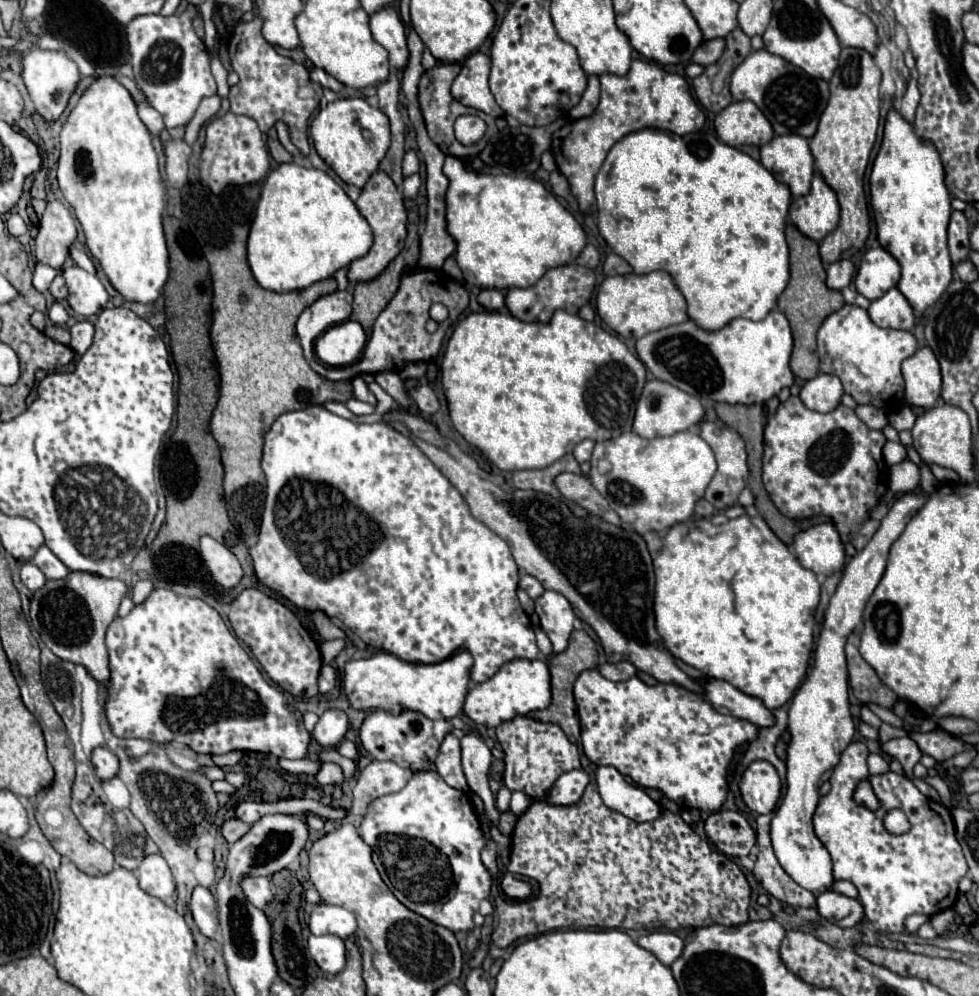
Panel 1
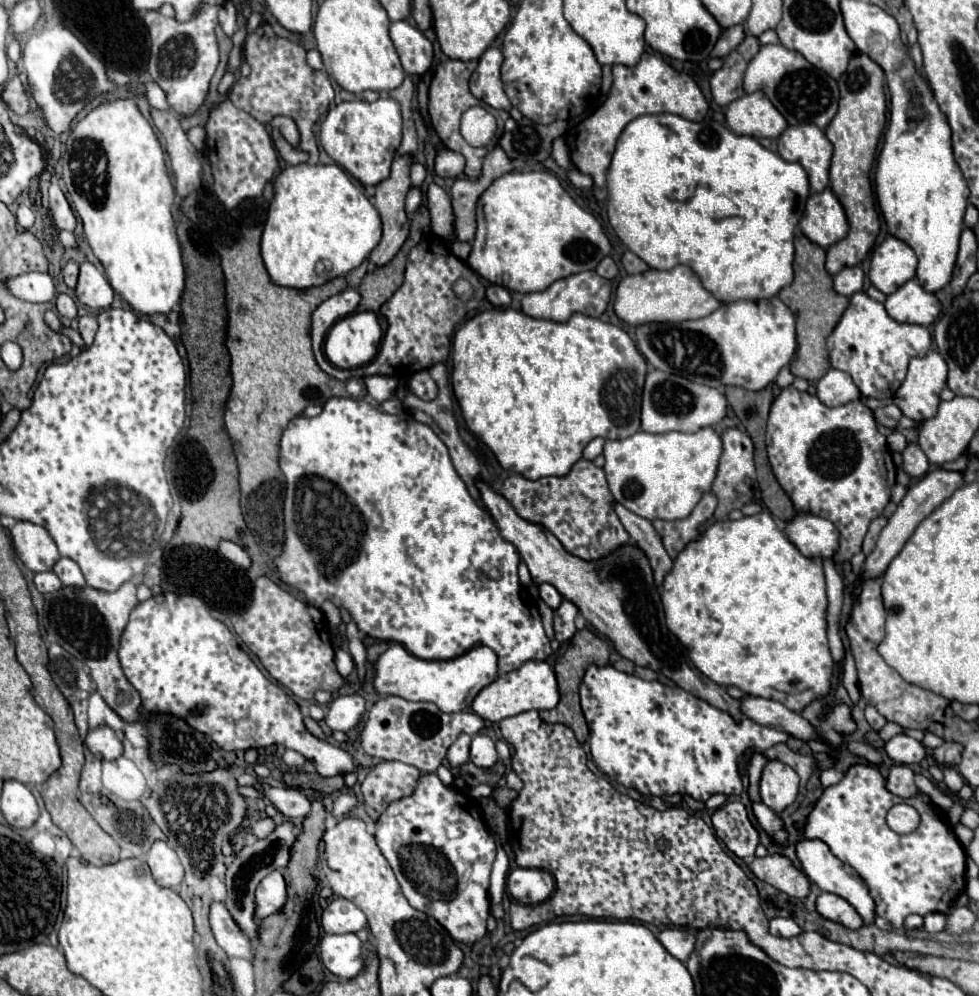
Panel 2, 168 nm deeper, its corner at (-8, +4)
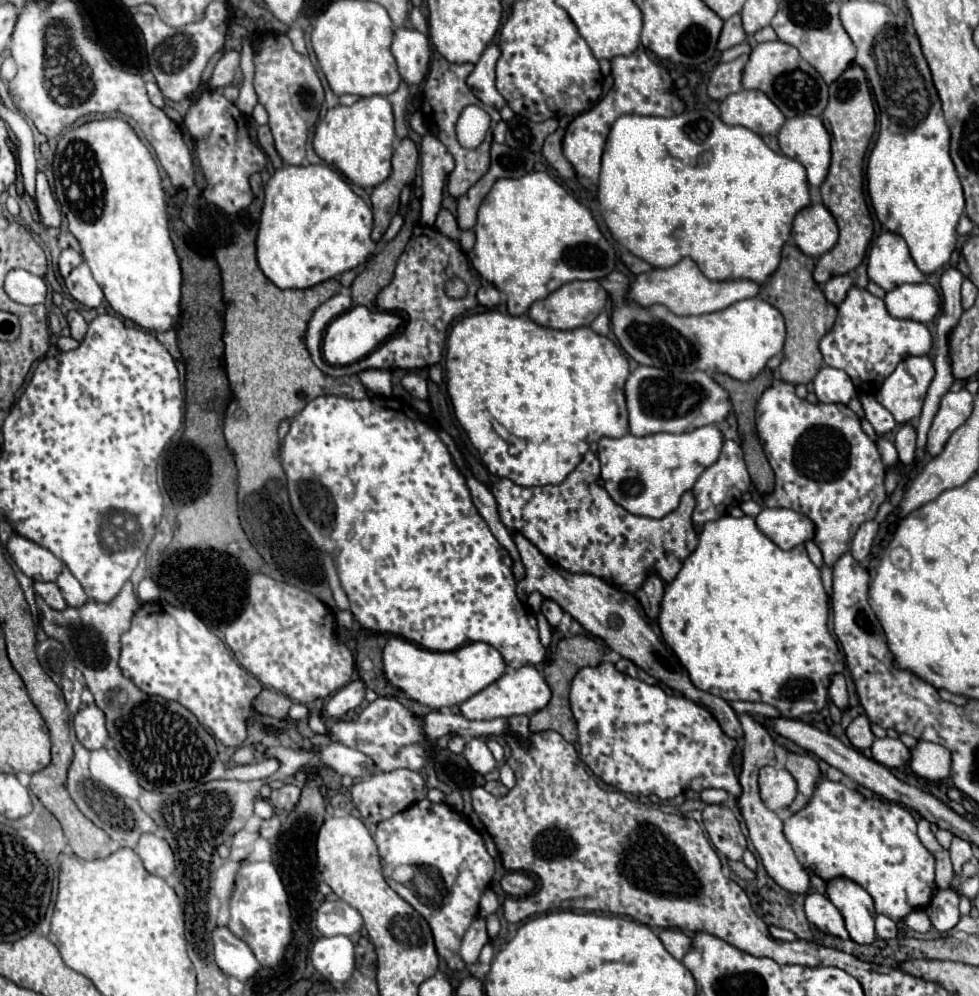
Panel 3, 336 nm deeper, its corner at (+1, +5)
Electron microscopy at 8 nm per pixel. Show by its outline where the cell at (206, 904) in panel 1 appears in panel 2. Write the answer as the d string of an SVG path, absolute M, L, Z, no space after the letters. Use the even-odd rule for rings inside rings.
M219 901L211 903L209 923L211 923L211 931L213 931L219 947L223 947L227 951L227 955L251 959L251 941L239 931L237 923L233 921L233 917L229 915L229 911L225 909L223 903L219 903Z

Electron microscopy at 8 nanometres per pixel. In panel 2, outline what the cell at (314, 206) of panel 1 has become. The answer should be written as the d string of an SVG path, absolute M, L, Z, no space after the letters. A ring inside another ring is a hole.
M289 165L277 175L273 187L275 197L269 205L261 237L261 257L273 283L293 289L309 289L315 285L323 285L359 267L377 247L381 239L381 217L339 165Z

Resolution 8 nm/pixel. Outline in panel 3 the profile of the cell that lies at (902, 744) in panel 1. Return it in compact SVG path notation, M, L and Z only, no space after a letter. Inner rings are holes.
M876 738L870 750L872 758L886 768L898 768L910 760L910 750L898 738Z

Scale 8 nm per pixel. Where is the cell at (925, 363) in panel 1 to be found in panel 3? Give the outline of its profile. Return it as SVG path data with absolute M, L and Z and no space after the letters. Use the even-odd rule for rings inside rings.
M908 356L884 380L876 400L892 412L898 424L920 416L926 390L934 378L934 364L928 356Z

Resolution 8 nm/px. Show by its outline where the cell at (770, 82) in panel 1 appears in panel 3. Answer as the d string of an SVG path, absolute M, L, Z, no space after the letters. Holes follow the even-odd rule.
M780 40L758 44L752 50L750 60L744 68L742 84L744 88L762 90L784 112L786 118L794 118L802 114L820 116L828 102L828 86L822 80L822 76L798 54L794 46Z

